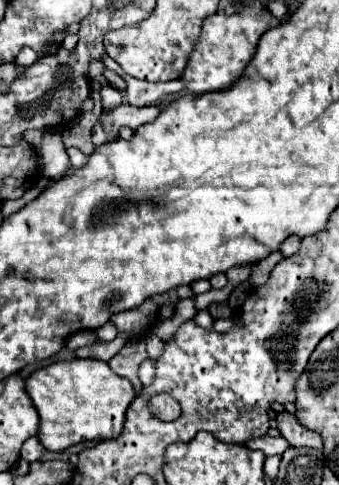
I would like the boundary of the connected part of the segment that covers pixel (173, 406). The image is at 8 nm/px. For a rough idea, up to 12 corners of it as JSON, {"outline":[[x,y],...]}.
{"outline":[[165,393],[151,397],[149,409],[157,419],[175,421],[179,403]]}

